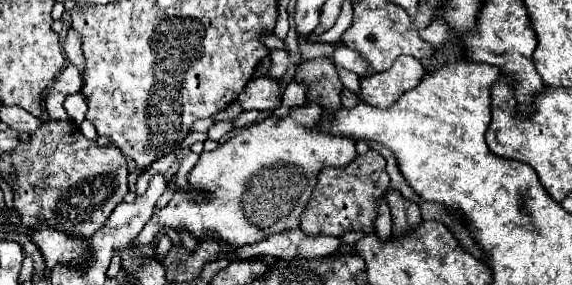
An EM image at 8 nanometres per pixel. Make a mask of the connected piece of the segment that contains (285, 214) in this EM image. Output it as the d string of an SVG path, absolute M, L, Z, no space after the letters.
M307 101L301 107L293 107L285 117L267 117L259 123L253 123L247 129L241 129L235 137L221 143L215 151L201 153L201 159L187 175L187 183L189 183L189 191L199 191L203 199L191 203L189 191L175 193L175 197L163 209L157 209L153 213L153 217L147 221L147 225L143 227L137 239L147 243L155 237L157 231L171 227L171 229L180 228L188 231L199 243L205 241L207 237L213 237L219 243L225 243L231 247L243 247L243 245L259 243L269 235L297 229L301 223L301 213L305 211L309 197L313 193L313 187L317 185L317 175L325 167L345 167L357 157L355 141L327 133L325 129L319 129L321 117L323 117L323 107L319 103Z

